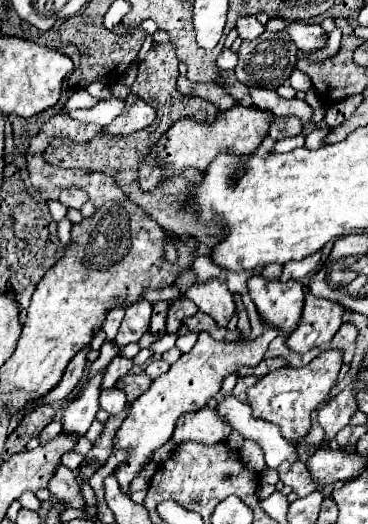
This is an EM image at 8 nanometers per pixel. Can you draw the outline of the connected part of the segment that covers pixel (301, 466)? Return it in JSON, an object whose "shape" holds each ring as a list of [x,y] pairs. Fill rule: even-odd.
{"shape":[[[296,458],[296,462],[292,462],[292,464],[280,464],[278,476],[284,482],[284,486],[292,488],[298,494],[298,498],[304,498],[306,494],[310,494],[310,492],[314,492],[318,488],[310,480],[306,464],[300,458]]]}

